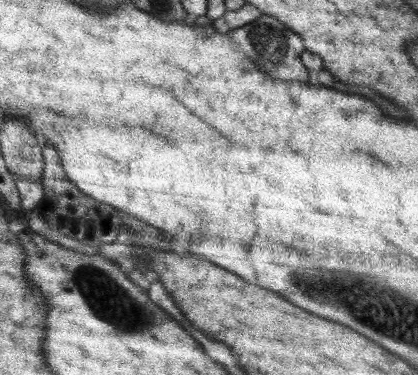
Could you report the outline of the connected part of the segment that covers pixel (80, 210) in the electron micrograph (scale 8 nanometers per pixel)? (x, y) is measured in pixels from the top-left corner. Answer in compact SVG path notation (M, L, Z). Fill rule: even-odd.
M42 144L42 154L44 159L43 177L40 179L44 186L44 197L35 207L44 219L51 225L50 230L56 230L68 238L74 238L82 244L88 246L108 245L116 240L120 228L123 226L119 216L119 210L78 190L68 180L66 172L60 168L60 158L56 156L54 148Z

